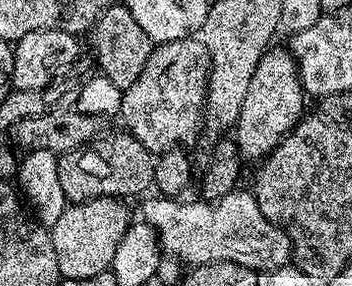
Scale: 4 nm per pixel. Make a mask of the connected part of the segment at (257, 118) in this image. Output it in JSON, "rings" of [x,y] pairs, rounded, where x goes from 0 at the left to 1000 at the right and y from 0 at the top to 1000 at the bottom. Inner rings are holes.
{"rings":[[[761,164],[741,192],[741,206],[730,220],[730,248],[719,248],[719,276],[707,276],[707,318],[696,318],[696,360],[685,360],[685,402],[662,441],[662,490],[679,517],[679,538],[702,570],[744,566],[747,552],[770,538],[804,497],[804,476],[827,462],[827,448],[852,423],[866,395],[861,385],[866,329],[849,273],[849,220],[824,168],[781,168]]]}

